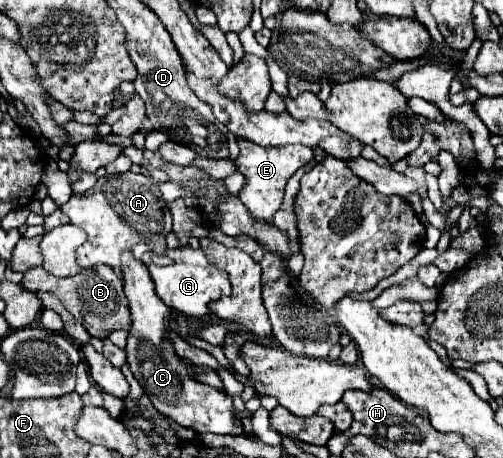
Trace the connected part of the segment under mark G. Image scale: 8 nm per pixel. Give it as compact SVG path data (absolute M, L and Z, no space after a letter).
M178 247L178 249L170 249L168 257L174 259L172 265L168 267L156 267L150 261L150 255L144 253L142 261L144 265L150 269L152 281L156 285L156 293L158 297L176 311L186 313L188 317L206 317L210 315L210 301L220 299L222 295L230 293L230 281L228 281L228 273L224 273L224 269L216 269L216 265L212 265L208 261L208 255L202 249L192 249L192 247Z

